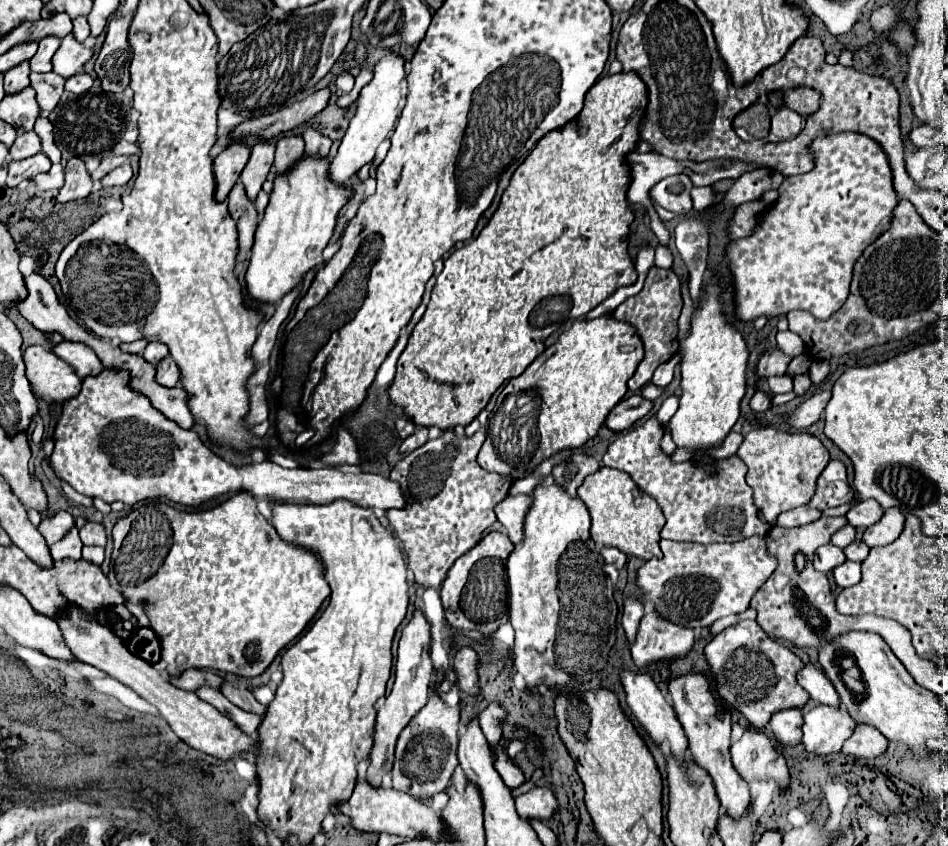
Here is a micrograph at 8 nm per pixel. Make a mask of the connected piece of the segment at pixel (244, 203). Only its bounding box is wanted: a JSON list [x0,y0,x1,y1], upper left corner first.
[227,182,257,264]

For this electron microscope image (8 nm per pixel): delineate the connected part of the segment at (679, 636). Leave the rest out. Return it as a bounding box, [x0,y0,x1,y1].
[631,612,693,670]

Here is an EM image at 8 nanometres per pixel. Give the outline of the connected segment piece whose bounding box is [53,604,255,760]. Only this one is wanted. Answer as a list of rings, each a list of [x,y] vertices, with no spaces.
[[[67,604],[63,610],[59,610],[55,614],[53,620],[57,620],[59,630],[63,632],[65,644],[71,648],[71,652],[75,652],[75,658],[79,658],[87,664],[93,664],[95,668],[103,670],[111,678],[133,688],[141,698],[145,698],[149,704],[153,704],[159,710],[159,714],[167,720],[171,730],[183,742],[187,742],[191,748],[201,750],[211,756],[217,756],[221,760],[229,760],[245,750],[249,750],[249,752],[255,750],[255,740],[245,736],[233,720],[229,720],[219,710],[211,708],[211,704],[199,700],[199,696],[195,692],[179,690],[169,680],[163,680],[163,676],[151,664],[147,664],[139,656],[131,654],[121,638],[117,638],[109,628],[101,626],[95,618],[91,618],[87,612],[83,612],[83,608]]]

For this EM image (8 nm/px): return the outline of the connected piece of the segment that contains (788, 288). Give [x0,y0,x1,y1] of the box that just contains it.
[725,132,897,322]

